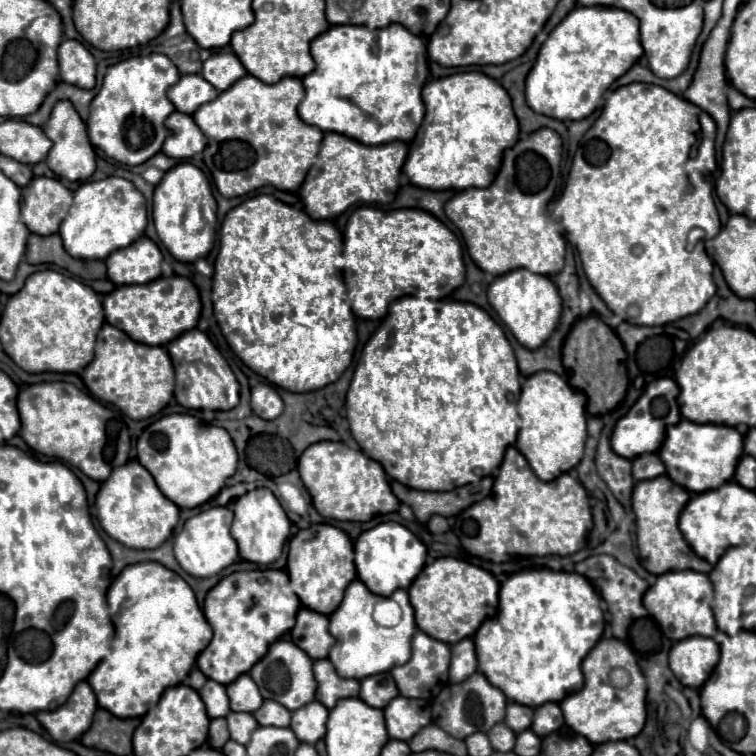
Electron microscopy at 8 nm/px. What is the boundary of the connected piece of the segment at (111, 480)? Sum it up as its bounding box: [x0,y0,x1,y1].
[96,461,180,549]

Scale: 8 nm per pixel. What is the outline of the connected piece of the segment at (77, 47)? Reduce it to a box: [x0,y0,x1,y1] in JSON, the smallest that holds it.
[58,39,96,89]

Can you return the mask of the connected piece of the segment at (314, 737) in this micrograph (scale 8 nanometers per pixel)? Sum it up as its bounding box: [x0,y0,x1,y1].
[290,701,328,745]

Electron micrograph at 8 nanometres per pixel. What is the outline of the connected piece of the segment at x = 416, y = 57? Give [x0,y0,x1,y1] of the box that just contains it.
[298,25,429,145]

